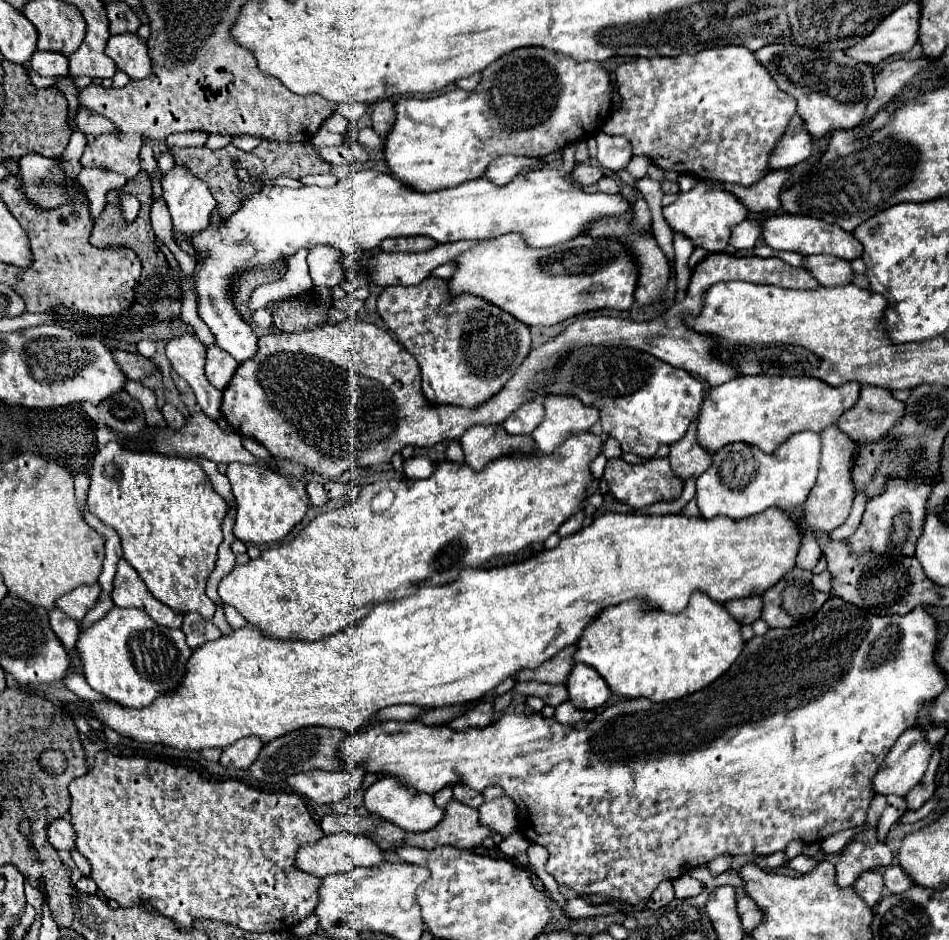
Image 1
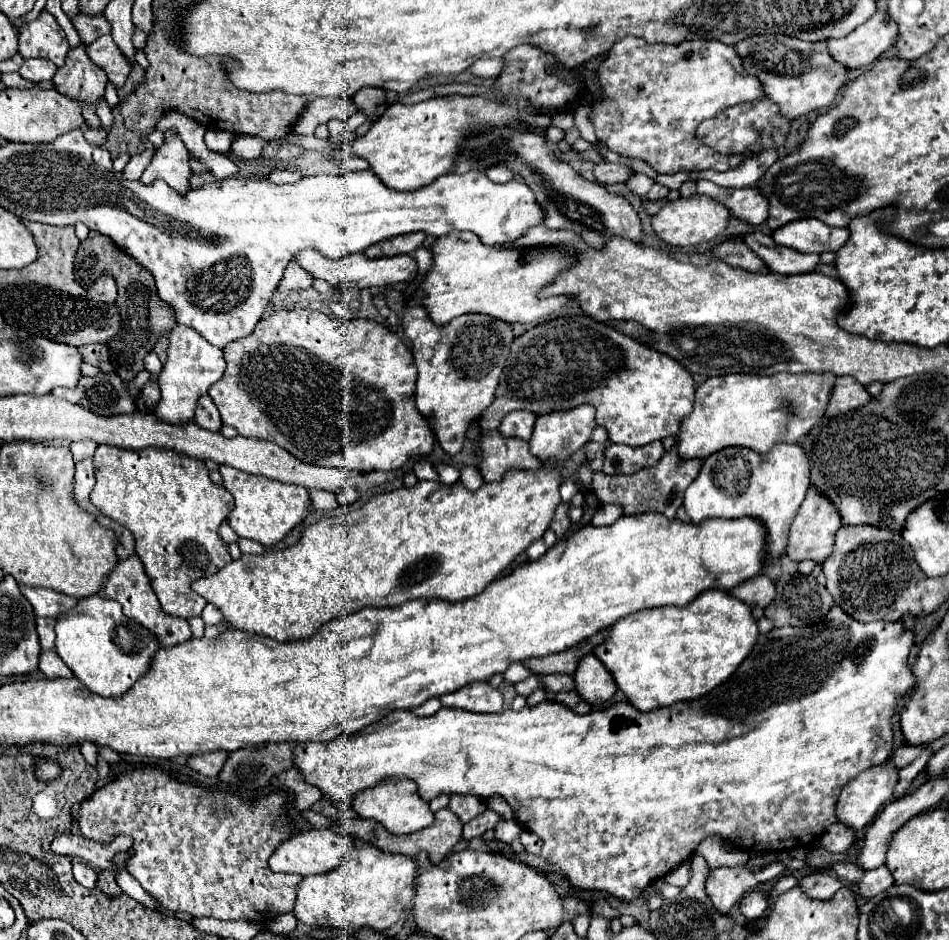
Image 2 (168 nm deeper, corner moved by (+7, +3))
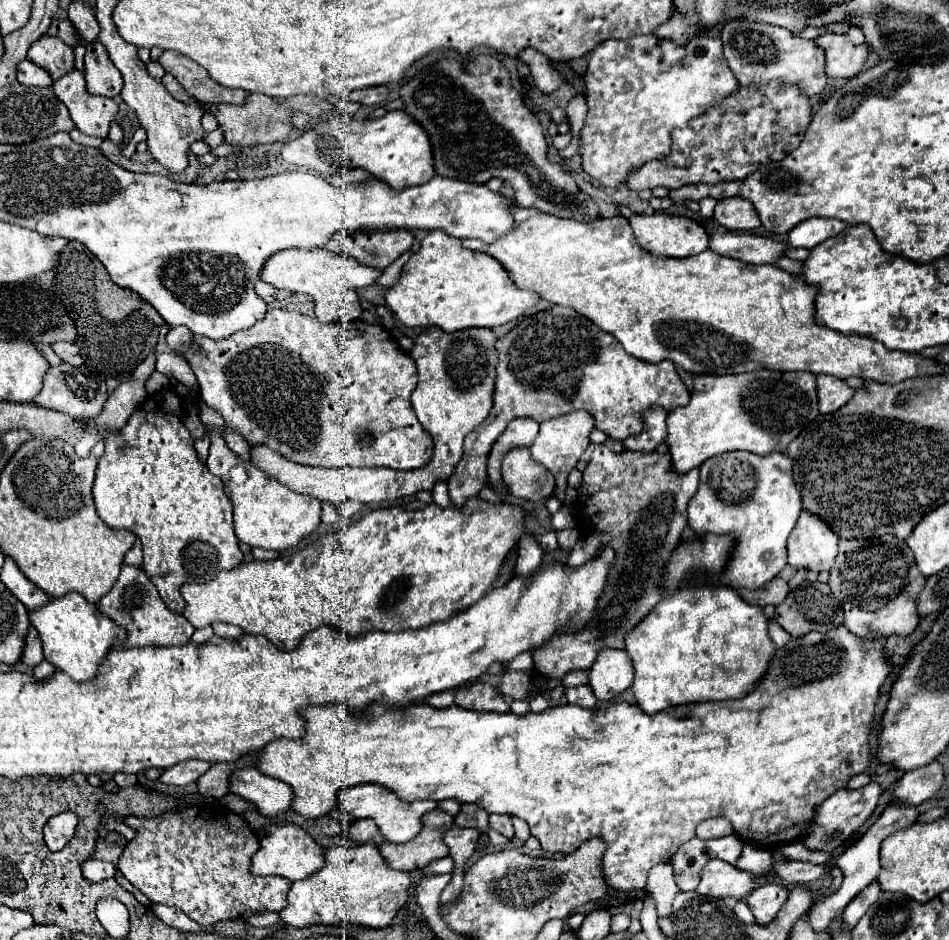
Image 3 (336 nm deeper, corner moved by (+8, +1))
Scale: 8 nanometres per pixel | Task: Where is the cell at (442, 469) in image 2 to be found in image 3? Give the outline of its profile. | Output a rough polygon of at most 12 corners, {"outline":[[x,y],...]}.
{"outline":[[568,307],[496,341],[494,407],[448,479],[458,509],[486,485],[516,417],[584,409],[608,437],[690,401]]}

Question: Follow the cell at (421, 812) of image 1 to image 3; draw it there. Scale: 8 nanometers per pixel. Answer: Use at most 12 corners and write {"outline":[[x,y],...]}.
{"outline":[[382,785],[338,793],[338,808],[374,819],[392,843],[422,829],[436,801],[404,803]]}

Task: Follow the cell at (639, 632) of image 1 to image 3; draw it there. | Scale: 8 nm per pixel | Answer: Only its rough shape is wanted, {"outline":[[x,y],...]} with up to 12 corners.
{"outline":[[706,583],[626,637],[648,715],[744,697],[776,651],[762,607]]}

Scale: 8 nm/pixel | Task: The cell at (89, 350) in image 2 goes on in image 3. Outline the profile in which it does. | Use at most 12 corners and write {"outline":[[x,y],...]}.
{"outline":[[52,343],[54,353],[72,365],[84,365],[74,343]]}

